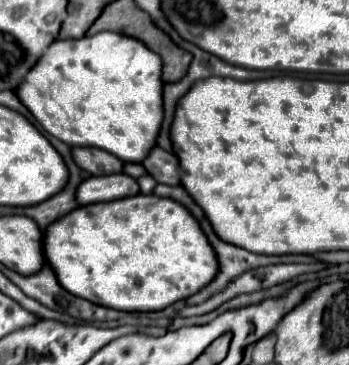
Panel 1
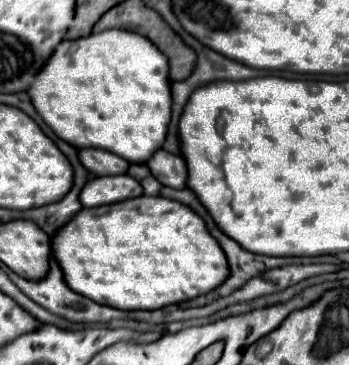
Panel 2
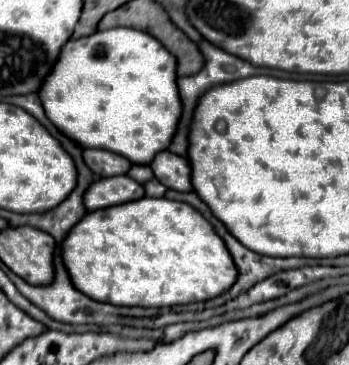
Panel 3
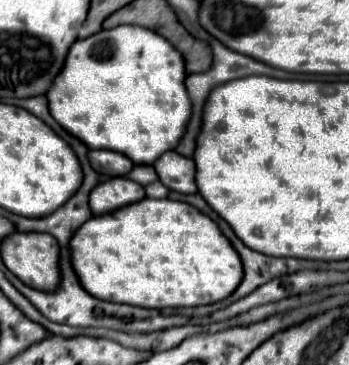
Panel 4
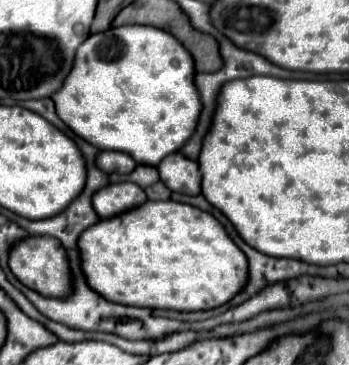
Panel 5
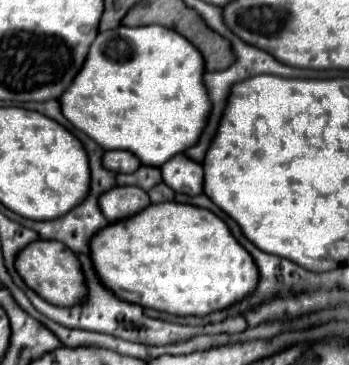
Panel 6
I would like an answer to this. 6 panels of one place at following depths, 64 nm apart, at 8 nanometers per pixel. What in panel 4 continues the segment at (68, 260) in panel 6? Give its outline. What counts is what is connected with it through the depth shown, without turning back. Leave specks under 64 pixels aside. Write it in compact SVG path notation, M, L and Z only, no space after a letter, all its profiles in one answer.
M14 232L8 236L2 242L2 260L6 268L30 288L54 292L54 288L60 286L60 246L44 232Z

